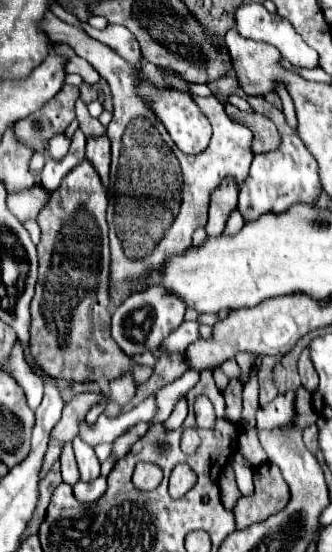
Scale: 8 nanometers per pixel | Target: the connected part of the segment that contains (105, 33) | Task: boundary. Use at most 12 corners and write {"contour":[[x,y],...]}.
{"contour":[[87,21],[83,30],[122,57],[140,61],[140,45],[126,27],[108,25],[98,31]]}

